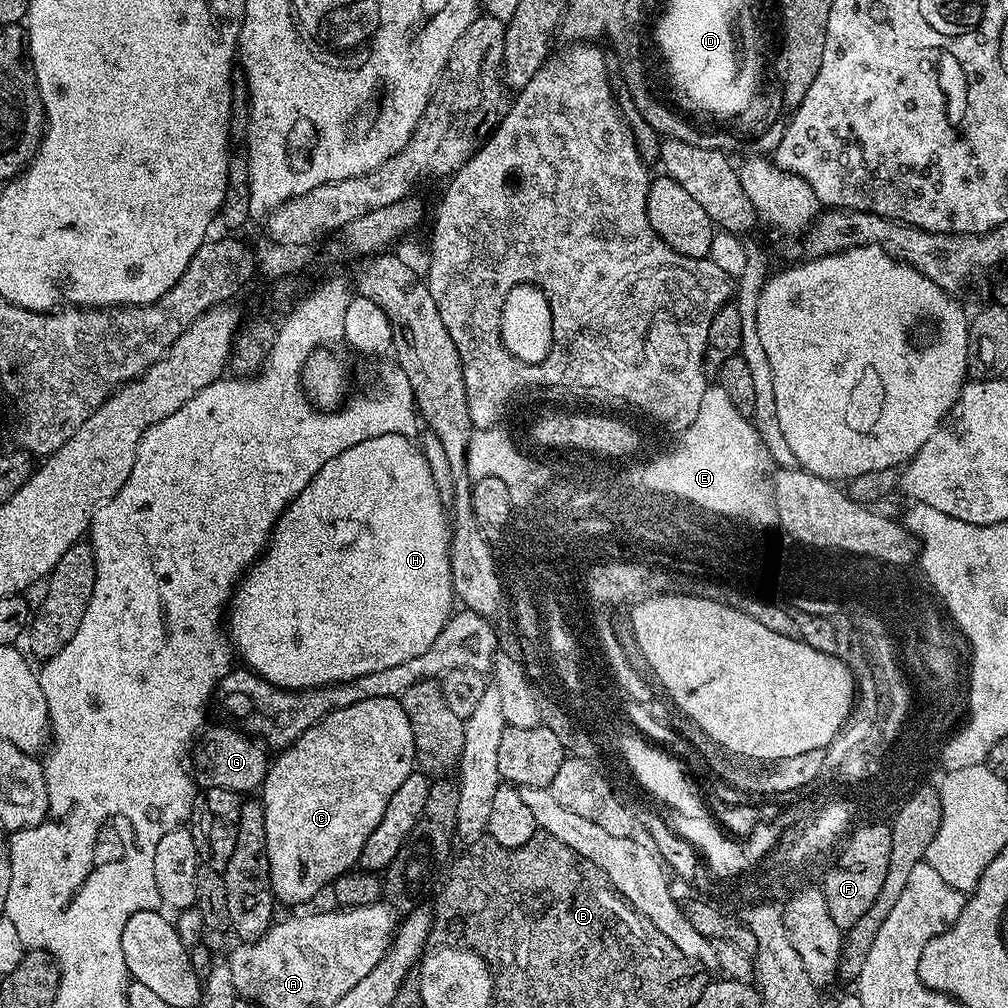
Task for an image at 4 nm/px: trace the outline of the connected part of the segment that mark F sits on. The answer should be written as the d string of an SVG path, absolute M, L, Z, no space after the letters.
M864 822L847 837L845 846L835 857L840 868L831 865L824 876L822 891L826 898L826 906L830 910L830 918L834 918L841 930L847 930L874 906L874 898L882 890L882 882L886 879L886 870L890 867L890 834L891 827L884 822Z

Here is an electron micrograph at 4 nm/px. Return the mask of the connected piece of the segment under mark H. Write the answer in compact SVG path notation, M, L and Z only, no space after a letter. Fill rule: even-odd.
M382 434L374 438L366 438L366 442L358 442L358 446L350 446L350 450L342 450L342 454L338 454L338 458L330 458L326 462L326 466L322 466L318 470L318 474L314 474L310 478L310 482L304 485L299 496L294 497L288 508L276 520L276 524L272 527L272 539L268 541L266 551L257 559L256 563L244 573L231 601L230 611L226 616L226 628L230 633L231 643L234 645L237 653L244 655L243 663L253 670L257 675L263 676L272 684L276 684L280 688L289 689L305 689L318 688L328 684L344 683L347 680L361 678L362 675L374 674L375 671L385 670L390 666L396 666L400 662L408 662L410 658L415 658L418 654L429 650L431 643L442 633L443 627L446 626L449 617L453 615L452 600L454 602L454 591L452 585L452 566L451 554L449 552L450 543L450 516L446 511L446 507L440 501L438 486L435 485L434 476L430 472L430 466L427 465L426 458L423 456L421 449L415 443L411 444L411 439L402 434Z

